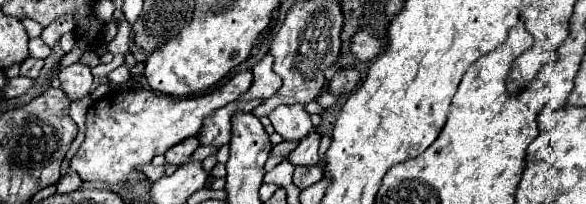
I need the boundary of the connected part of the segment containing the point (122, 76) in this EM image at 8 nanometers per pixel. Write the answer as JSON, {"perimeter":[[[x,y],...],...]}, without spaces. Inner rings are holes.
{"perimeter":[[[120,65],[118,69],[114,69],[114,71],[108,75],[108,79],[110,79],[110,85],[126,83],[126,81],[130,79],[130,69],[128,69],[128,65]]]}

